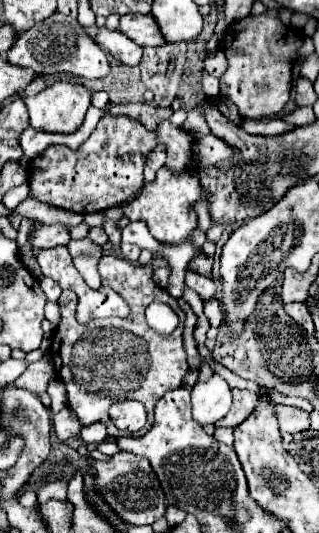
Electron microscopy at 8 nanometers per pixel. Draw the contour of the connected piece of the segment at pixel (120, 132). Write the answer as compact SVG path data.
M104 116L78 150L56 144L30 162L30 196L56 208L80 214L122 206L144 186L144 164L158 144L166 146L166 168L180 174L194 166L194 136L184 128L174 126L170 120L164 120L154 130L148 130L142 122L128 116Z

